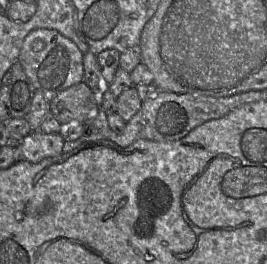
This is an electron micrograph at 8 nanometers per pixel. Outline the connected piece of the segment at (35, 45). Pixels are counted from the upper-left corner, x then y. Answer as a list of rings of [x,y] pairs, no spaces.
[[[42,28],[32,30],[25,37],[17,62],[35,89],[46,93],[50,100],[56,93],[83,81],[83,55],[73,41],[58,31]]]

